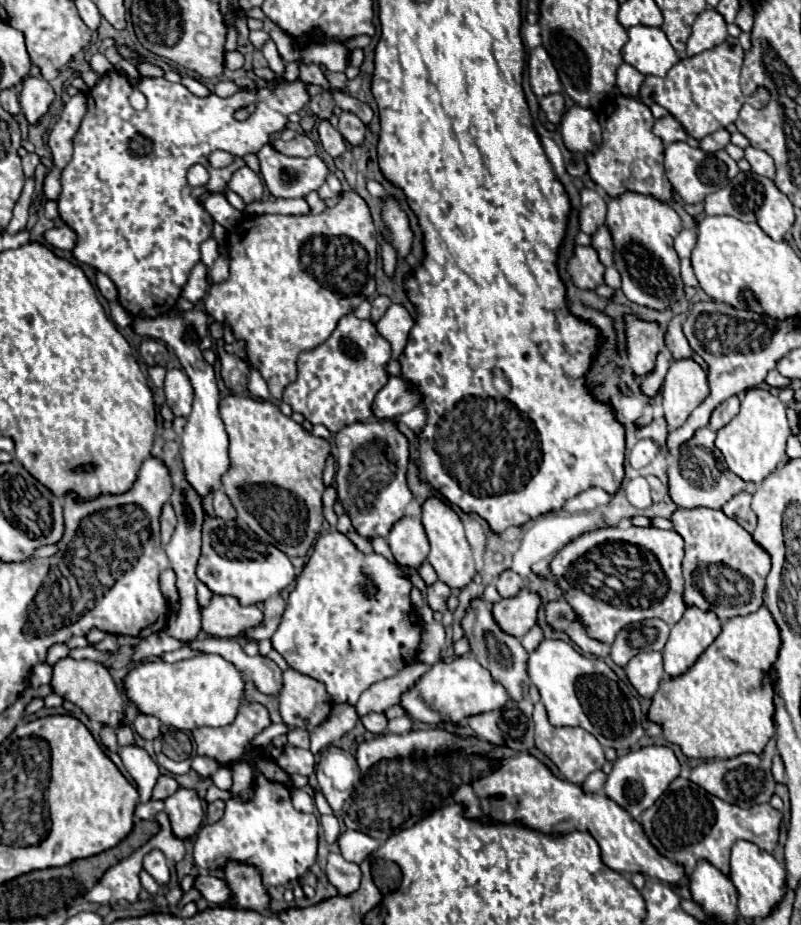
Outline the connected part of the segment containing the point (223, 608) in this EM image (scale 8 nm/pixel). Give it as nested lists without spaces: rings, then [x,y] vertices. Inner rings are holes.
[[[213,596],[201,616],[203,630],[215,638],[245,638],[249,628],[257,628],[263,622],[263,612],[257,606],[241,606],[231,596]]]

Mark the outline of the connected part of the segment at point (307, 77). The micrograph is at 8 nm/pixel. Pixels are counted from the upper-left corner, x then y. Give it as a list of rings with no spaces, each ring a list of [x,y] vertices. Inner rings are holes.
[[[301,62],[301,64],[299,64],[299,78],[301,78],[303,82],[307,82],[307,84],[319,84],[321,88],[331,90],[327,78],[323,76],[323,72],[321,72],[321,68],[319,68],[317,64],[303,64],[303,62]]]

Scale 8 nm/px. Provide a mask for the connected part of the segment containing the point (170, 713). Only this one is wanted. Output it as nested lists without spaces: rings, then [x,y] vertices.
[[[201,654],[181,662],[141,662],[123,678],[129,702],[141,712],[161,720],[177,730],[195,730],[201,726],[227,726],[235,720],[243,698],[243,676],[237,668],[217,654]]]

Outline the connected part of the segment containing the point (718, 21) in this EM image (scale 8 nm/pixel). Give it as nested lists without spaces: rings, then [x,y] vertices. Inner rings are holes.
[[[707,8],[701,12],[693,24],[693,32],[687,40],[687,50],[685,56],[695,56],[703,50],[709,50],[727,38],[727,24],[723,16],[715,8]]]

